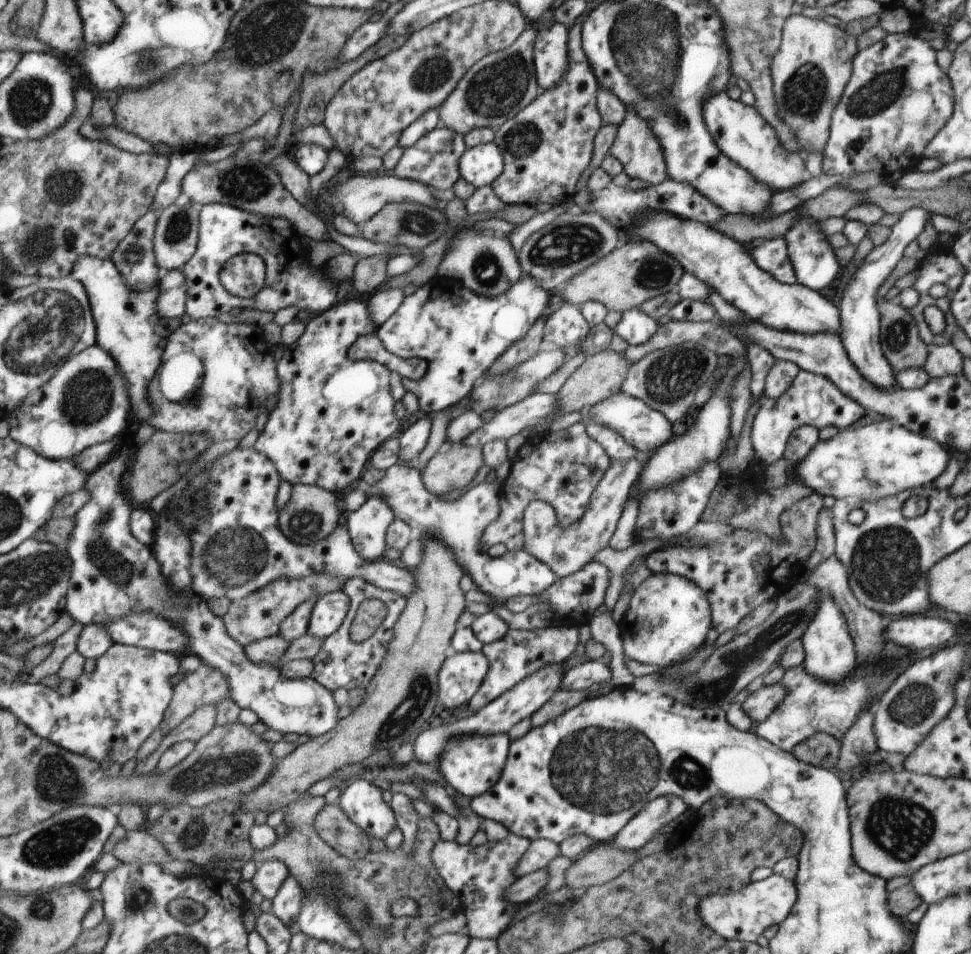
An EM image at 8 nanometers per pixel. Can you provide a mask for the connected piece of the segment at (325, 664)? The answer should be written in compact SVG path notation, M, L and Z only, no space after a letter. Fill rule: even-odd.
M356 576L344 578L342 586L342 590L350 600L348 614L340 628L324 639L320 652L314 658L311 658L312 662L314 662L314 668L310 673L310 677L330 692L338 690L338 688L346 688L348 691L368 688L370 681L374 678L376 671L382 664L382 660L384 660L384 655L387 654L387 646L392 640L394 625L398 622L398 618L400 618L400 614L406 608L407 603L403 594L396 591L382 590L382 588L366 582L364 578L356 578ZM366 598L378 598L384 601L387 606L387 616L370 638L364 642L354 642L350 638L350 625L356 614L358 604L366 600Z

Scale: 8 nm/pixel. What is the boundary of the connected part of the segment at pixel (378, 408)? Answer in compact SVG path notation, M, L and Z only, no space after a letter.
M352 298L314 315L304 334L296 342L284 346L284 355L276 368L280 380L278 402L269 413L254 446L271 459L281 480L292 485L321 486L335 493L342 491L361 478L376 448L397 434L400 423L394 413L395 400L390 390L391 370L375 360L352 360L347 357L348 349L360 336L375 334L378 329L368 316L368 303Z

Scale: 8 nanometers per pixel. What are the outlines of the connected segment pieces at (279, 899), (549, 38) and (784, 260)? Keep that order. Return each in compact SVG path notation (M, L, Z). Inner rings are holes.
M288 875L271 903L272 913L284 923L284 926L294 926L300 914L300 906L303 905L302 888L298 880Z
M549 18L538 25L533 61L540 93L562 80L568 68L568 31L563 24Z
M758 238L747 246L750 246L750 256L764 272L782 284L792 285L797 282L785 238Z

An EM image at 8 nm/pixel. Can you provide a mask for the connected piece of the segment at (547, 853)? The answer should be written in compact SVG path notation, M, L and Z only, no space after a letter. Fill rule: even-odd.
M540 839L531 842L528 850L524 851L524 856L516 864L514 876L520 879L527 874L540 869L547 869L548 864L560 856L560 846L548 839Z

